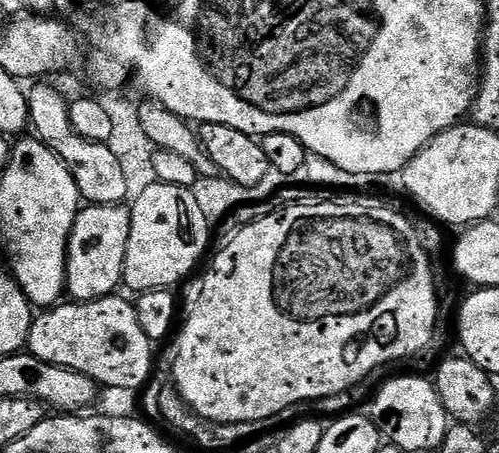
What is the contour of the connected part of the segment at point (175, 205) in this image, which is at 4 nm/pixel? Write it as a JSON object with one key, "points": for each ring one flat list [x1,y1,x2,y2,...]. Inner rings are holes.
{"points":[[151,183,131,202,130,239,126,243,126,263,124,264,125,286,133,289,133,294,148,293,152,289,172,289,195,267,208,245,210,220,198,207,191,189]]}

